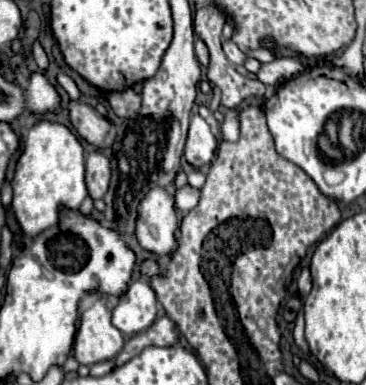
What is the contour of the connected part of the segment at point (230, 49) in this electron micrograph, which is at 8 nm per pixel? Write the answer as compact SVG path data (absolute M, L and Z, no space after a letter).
M224 41L224 53L226 53L226 57L228 57L234 65L244 65L244 61L246 61L246 53L242 53L242 51L236 47L236 43L232 43L232 41Z

